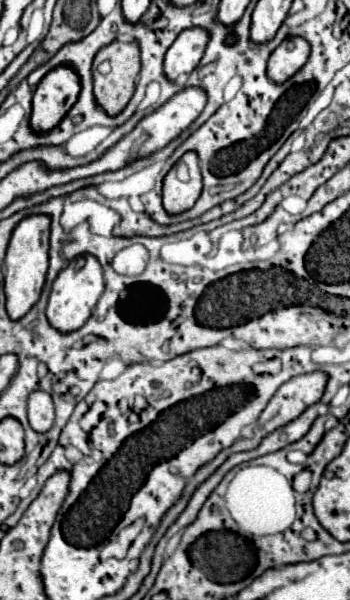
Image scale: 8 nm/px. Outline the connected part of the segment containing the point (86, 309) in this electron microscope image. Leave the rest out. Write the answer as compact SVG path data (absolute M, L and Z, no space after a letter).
M78 256L58 274L58 278L52 284L52 292L50 292L48 308L46 308L50 326L60 330L62 334L82 328L92 316L92 310L98 298L102 296L102 292L104 292L104 278L102 278L100 262L94 256Z

